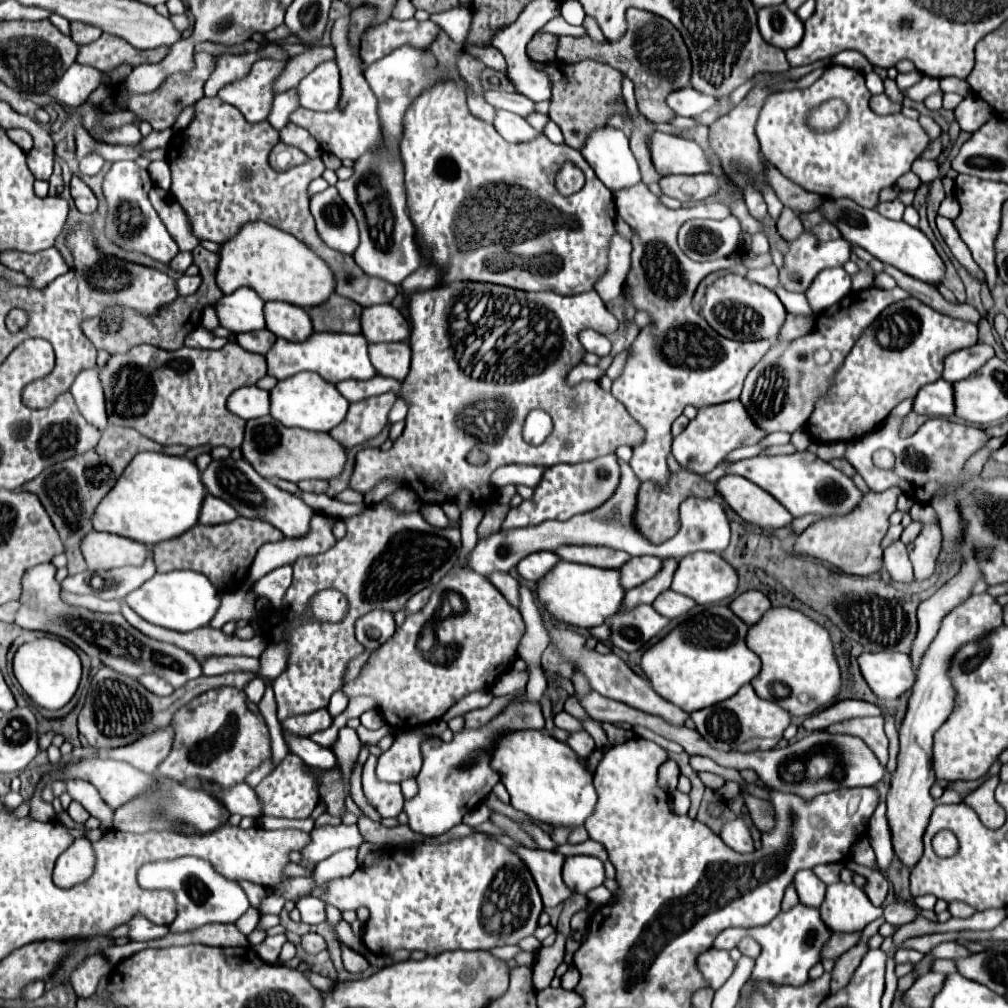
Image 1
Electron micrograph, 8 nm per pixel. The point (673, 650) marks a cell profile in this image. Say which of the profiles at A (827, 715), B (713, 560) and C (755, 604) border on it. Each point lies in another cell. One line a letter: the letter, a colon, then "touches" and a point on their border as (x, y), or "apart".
A: apart
B: touches (715, 604)
C: touches (737, 615)

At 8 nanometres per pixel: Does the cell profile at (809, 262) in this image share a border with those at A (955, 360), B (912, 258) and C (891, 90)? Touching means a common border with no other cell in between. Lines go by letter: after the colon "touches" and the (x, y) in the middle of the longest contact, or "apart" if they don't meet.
A: apart
B: touches (847, 240)
C: apart

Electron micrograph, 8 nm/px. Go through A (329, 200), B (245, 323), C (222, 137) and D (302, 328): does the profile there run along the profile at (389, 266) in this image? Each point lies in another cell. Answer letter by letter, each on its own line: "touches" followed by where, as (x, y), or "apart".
A: touches (352, 213)
B: apart
C: touches (371, 276)
D: apart

